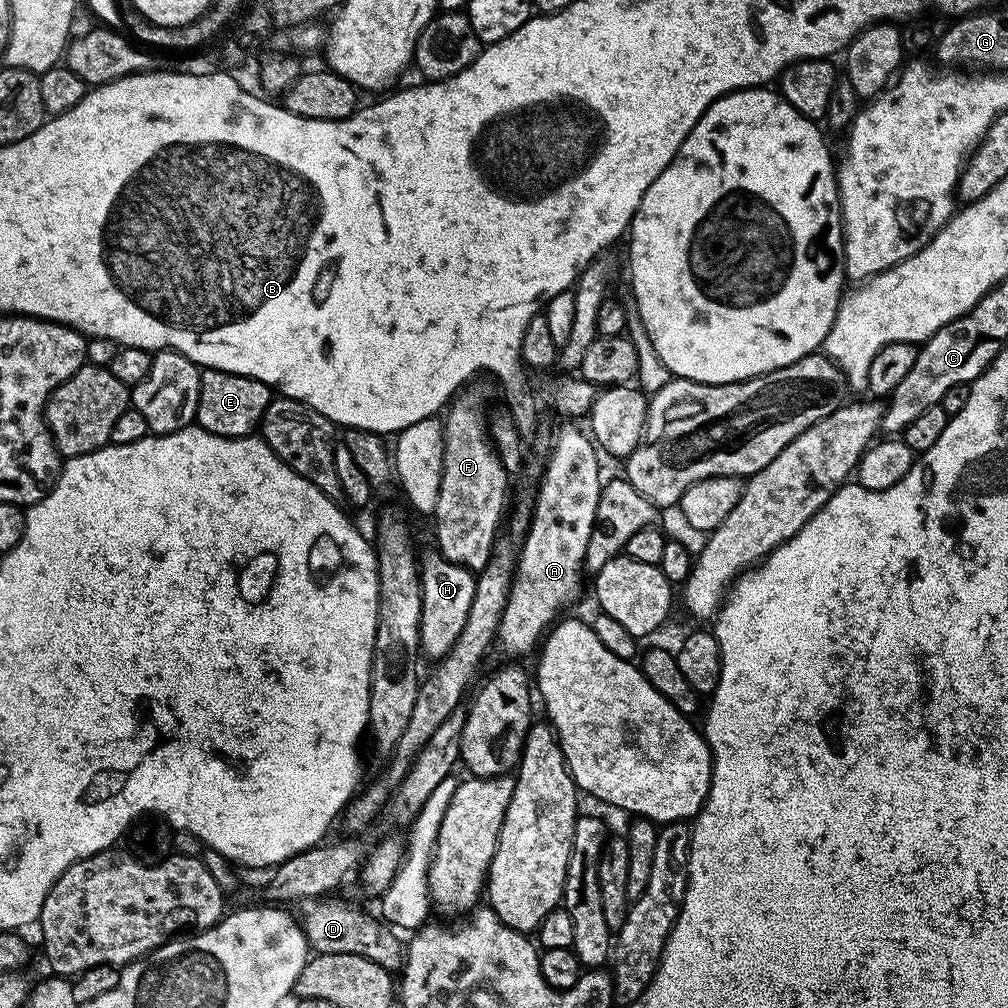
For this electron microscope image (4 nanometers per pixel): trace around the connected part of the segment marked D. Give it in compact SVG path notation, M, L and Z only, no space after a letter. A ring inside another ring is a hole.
M327 896L299 901L296 912L309 947L318 954L358 954L359 957L369 958L383 969L399 971L403 967L406 951L403 941L400 942L398 938L400 936L377 915L372 916L336 898L338 897Z

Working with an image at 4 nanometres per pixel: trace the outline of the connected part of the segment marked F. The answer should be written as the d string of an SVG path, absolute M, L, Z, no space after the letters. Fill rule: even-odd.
M480 392L459 393L447 405L448 417L443 417L444 457L442 458L442 478L438 490L438 506L434 509L436 516L436 544L441 556L452 564L468 568L472 573L483 572L490 562L492 553L497 547L496 531L500 528L500 519L505 519L504 499L508 496L508 479L510 473L504 468L503 462L490 439L490 420L484 417L484 396Z

